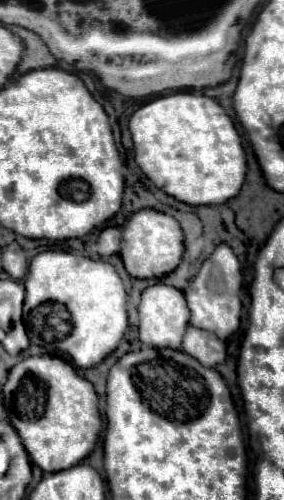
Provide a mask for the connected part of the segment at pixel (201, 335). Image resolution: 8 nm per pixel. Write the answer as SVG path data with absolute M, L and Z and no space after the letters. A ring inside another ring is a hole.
M190 326L184 334L182 350L196 358L202 366L212 366L216 368L226 360L226 344L218 340L212 332L208 330L196 330Z

